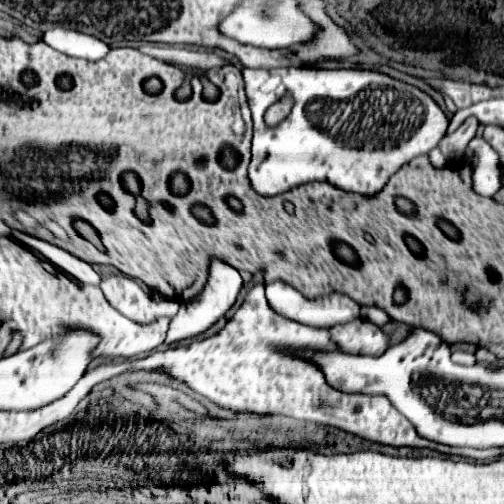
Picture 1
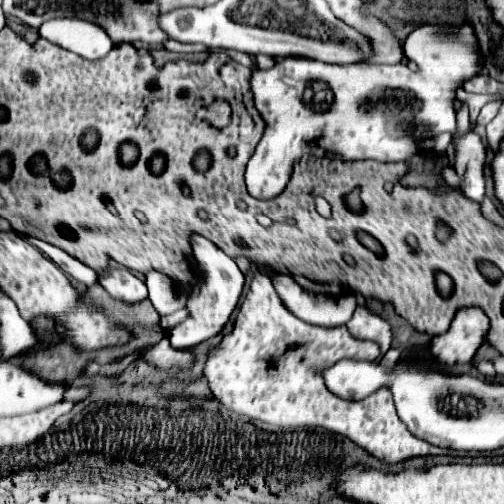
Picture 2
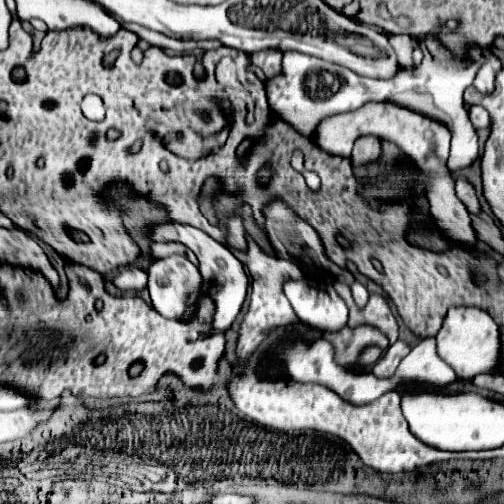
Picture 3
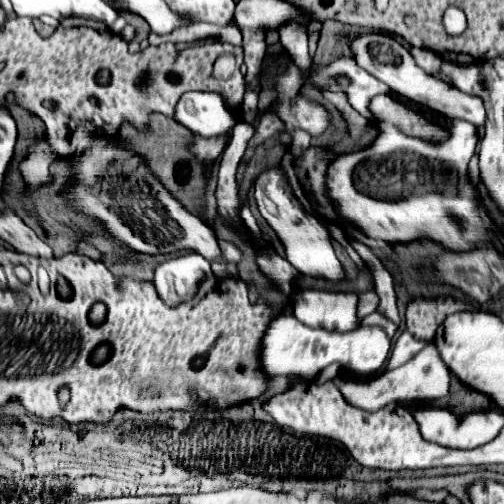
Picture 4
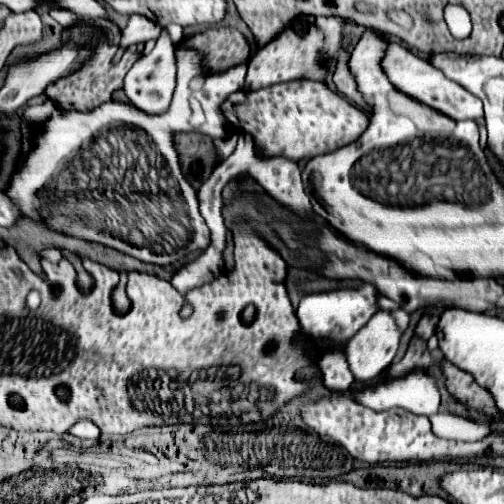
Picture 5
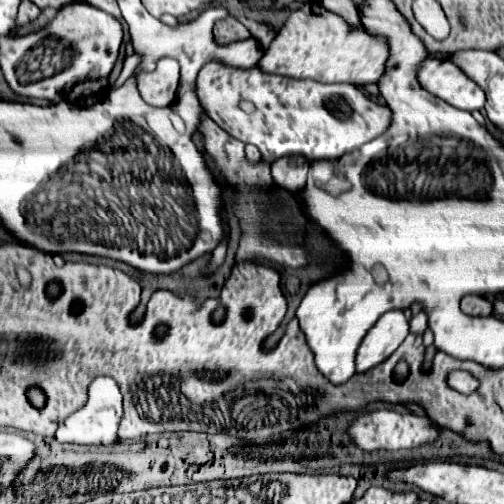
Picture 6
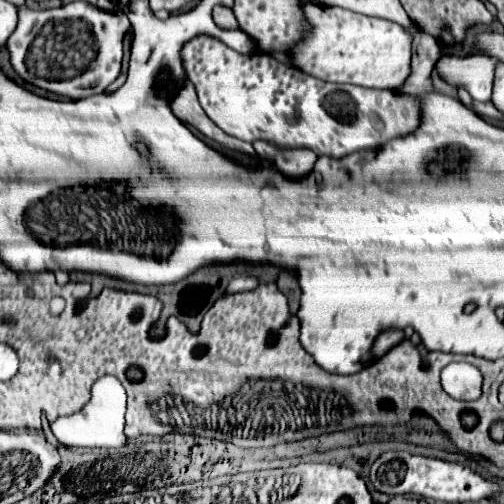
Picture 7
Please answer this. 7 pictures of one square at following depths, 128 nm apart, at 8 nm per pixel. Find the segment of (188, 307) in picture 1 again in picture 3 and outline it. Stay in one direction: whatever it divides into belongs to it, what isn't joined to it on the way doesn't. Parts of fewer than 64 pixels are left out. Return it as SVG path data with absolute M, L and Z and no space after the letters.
M162 222L162 224L152 226L148 236L152 242L180 242L198 256L198 267L202 275L199 298L206 294L212 296L212 300L216 302L214 332L224 332L226 328L230 328L230 324L234 322L241 310L249 285L249 278L240 260L224 244L216 242L212 236L208 236L206 232L202 232L194 226L186 226L186 224L178 224L178 222Z

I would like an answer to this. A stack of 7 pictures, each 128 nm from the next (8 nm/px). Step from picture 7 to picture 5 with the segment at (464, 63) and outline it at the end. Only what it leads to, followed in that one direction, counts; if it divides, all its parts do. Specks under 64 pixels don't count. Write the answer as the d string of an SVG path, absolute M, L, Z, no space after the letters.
M390 44L388 54L384 58L384 72L388 72L388 78L392 80L392 84L400 92L420 100L422 104L426 104L426 106L430 106L430 108L434 108L434 110L438 110L454 120L478 120L478 118L482 118L482 100L478 96L470 94L458 82L446 78L442 70L432 66L428 60L418 58L416 54L412 54L408 48L404 48L400 44Z

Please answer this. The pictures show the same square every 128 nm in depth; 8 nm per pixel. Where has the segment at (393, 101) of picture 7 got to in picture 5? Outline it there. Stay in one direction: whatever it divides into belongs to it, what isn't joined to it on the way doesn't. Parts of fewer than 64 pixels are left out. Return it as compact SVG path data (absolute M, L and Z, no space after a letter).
M294 80L272 84L260 90L232 92L220 106L226 120L254 138L260 156L284 156L290 160L314 158L352 144L368 128L370 120L364 110L356 108L324 82Z

